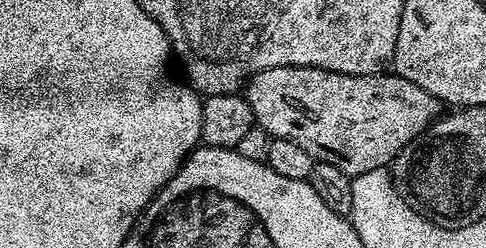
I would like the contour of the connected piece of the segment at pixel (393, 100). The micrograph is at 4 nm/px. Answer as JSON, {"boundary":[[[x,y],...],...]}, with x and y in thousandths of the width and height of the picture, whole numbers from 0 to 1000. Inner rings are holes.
{"boundary":[[[646,266],[549,274],[514,315],[500,363],[512,407],[527,504],[553,536],[556,556],[597,556],[656,653],[689,661],[698,694],[720,710],[759,702],[802,665],[817,617],[844,589],[872,524],[912,460],[912,415],[887,371],[846,339],[815,290],[782,298],[700,298]]]}

